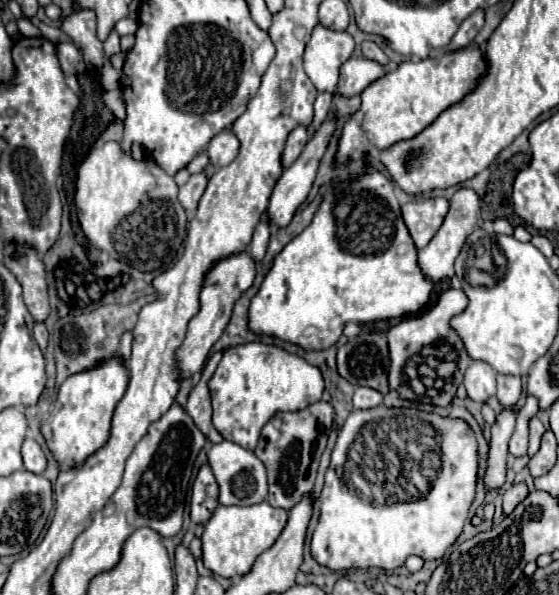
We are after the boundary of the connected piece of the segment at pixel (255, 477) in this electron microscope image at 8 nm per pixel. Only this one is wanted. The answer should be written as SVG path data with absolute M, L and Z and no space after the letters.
M223 441L219 445L211 445L207 453L209 465L213 469L213 475L219 485L219 503L221 505L257 505L265 501L267 497L267 477L265 477L265 465L255 457L253 451L243 449L241 445L235 445L233 441Z

